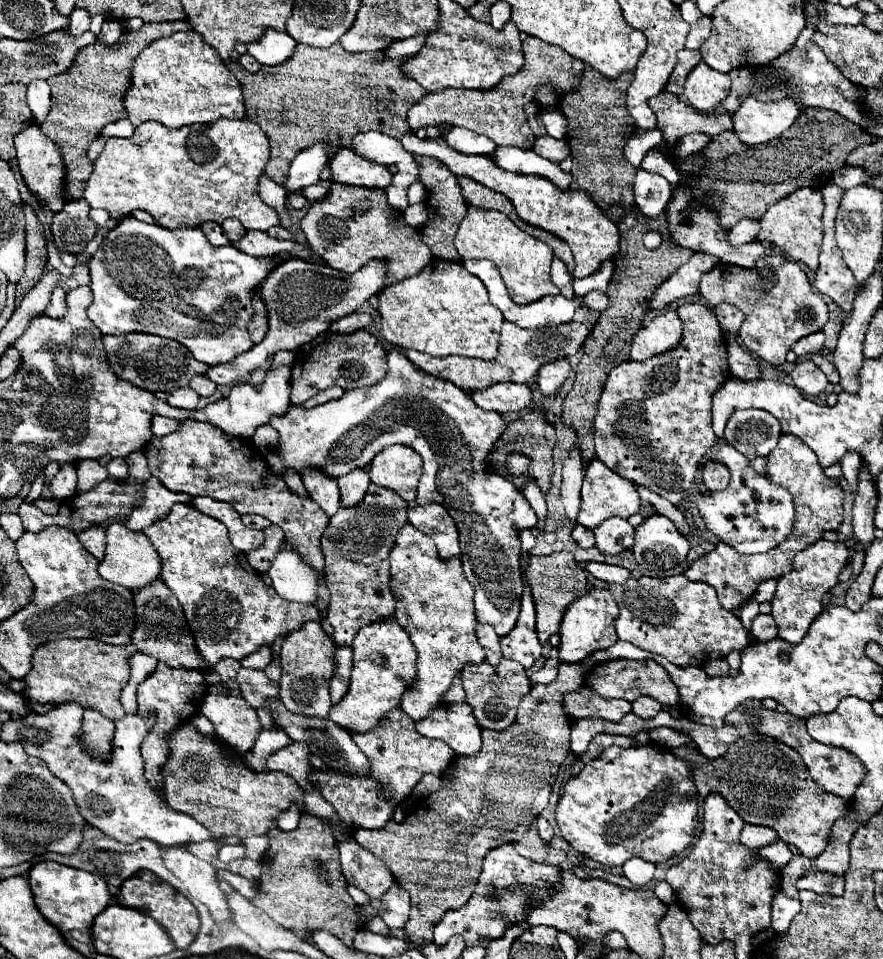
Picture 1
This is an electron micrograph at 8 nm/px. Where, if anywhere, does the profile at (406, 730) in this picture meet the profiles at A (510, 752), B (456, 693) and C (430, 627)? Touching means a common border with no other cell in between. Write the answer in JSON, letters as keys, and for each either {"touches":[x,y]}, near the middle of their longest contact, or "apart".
{"A":{"touches":[373,828]},"B":"apart","C":{"touches":[407,715]}}

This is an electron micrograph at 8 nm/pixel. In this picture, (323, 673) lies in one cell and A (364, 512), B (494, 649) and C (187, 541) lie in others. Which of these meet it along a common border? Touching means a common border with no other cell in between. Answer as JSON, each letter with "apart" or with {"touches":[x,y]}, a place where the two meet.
{"A":{"touches":[334,641]},"B":"apart","C":{"touches":[302,626]}}

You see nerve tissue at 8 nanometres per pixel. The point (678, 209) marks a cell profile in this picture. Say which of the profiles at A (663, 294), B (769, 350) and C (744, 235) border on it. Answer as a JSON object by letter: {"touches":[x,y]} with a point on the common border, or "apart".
{"A":{"touches":[711,255]},"B":{"touches":[744,267]},"C":{"touches":[736,245]}}

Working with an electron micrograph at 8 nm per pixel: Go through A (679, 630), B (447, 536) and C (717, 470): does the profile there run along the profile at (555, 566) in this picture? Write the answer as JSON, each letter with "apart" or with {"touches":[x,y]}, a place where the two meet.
{"A":{"touches":[586,579]},"B":"apart","C":"apart"}

